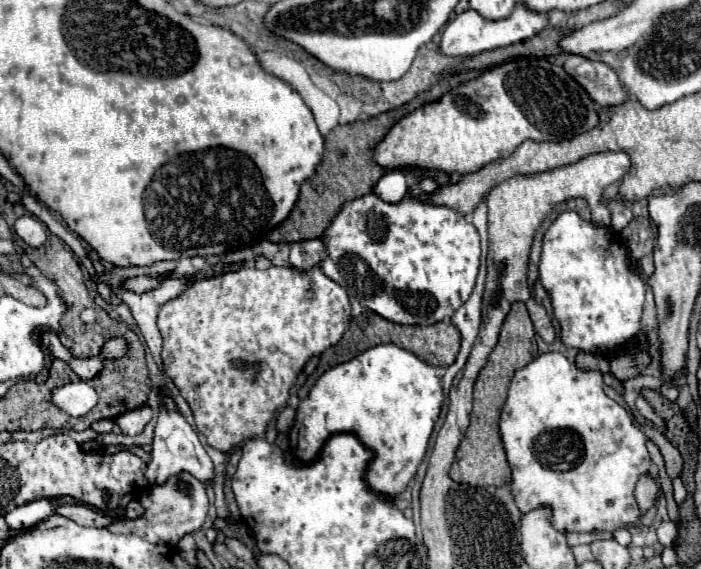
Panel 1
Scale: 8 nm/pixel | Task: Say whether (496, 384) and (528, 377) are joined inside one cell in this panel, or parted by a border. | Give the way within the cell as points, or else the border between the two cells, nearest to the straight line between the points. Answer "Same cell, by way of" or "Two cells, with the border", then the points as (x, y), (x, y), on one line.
Two cells, with the border (509, 463), (506, 459), (499, 432), (502, 407), (506, 402), (508, 389), (516, 371), (526, 367), (539, 354)

